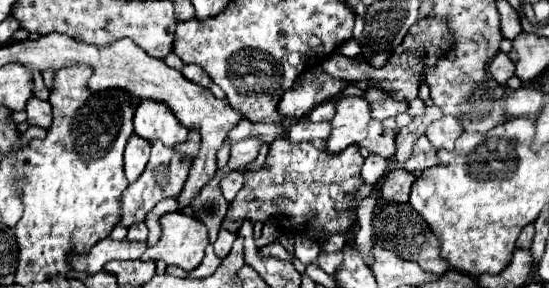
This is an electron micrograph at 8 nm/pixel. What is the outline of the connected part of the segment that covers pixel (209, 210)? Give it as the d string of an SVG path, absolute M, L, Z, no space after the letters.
M223 167L215 173L215 177L201 189L201 193L197 195L197 199L191 201L191 209L193 215L205 223L207 231L209 231L209 241L213 243L217 239L217 231L223 223L223 217L227 213L227 201L219 191L219 183L221 179L229 173L229 167Z

